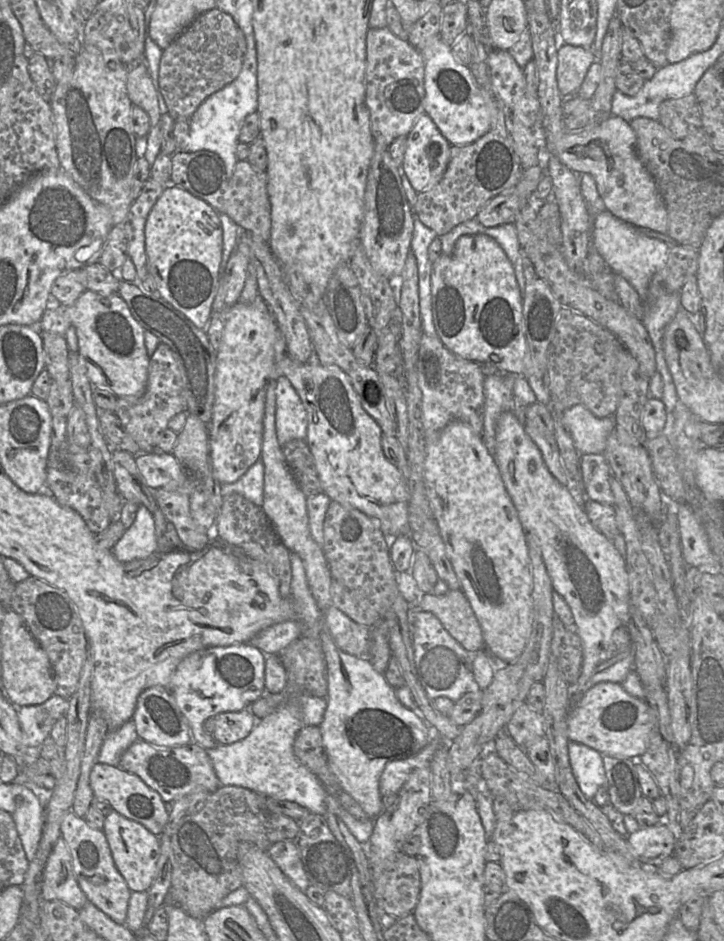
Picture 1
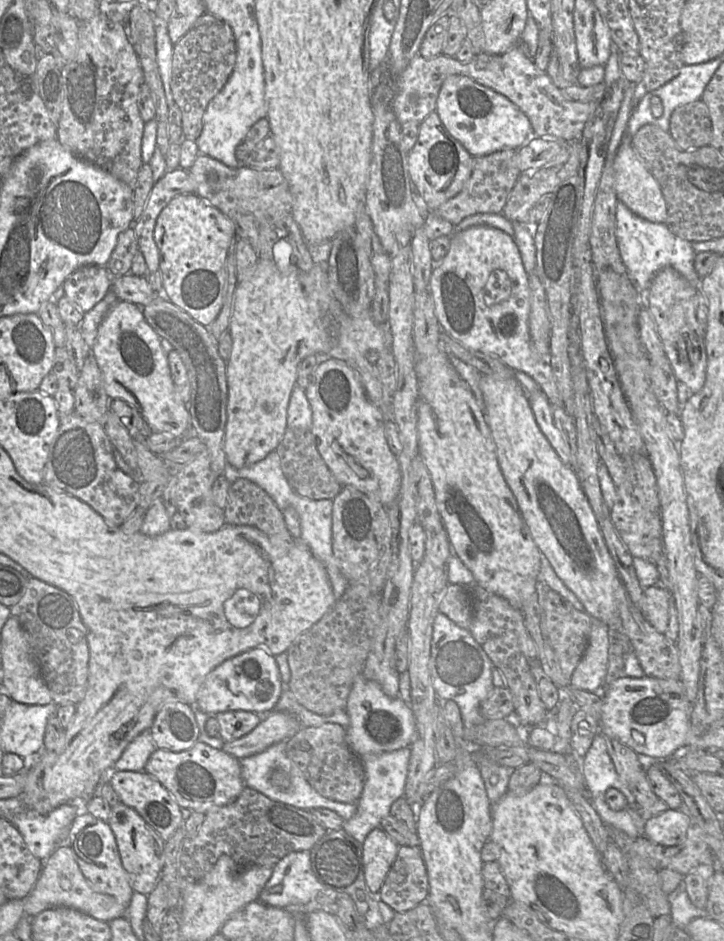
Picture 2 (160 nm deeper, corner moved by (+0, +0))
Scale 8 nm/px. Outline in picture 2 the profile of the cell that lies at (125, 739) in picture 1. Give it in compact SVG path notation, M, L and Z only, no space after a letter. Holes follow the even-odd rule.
M146 729L129 743L110 769L112 773L117 771L144 771L147 761L156 749L150 729Z

